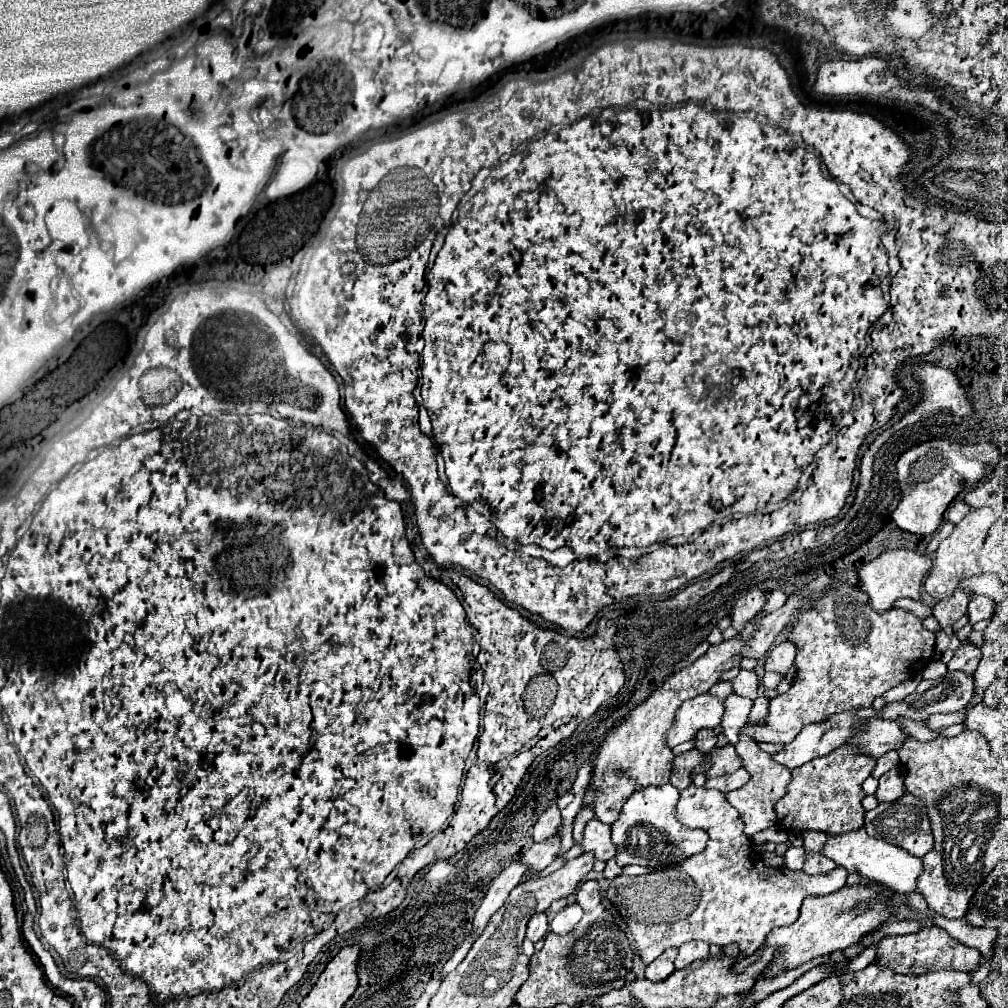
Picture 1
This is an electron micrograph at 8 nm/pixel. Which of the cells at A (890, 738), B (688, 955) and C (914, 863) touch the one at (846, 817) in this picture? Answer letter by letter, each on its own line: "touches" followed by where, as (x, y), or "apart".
A: touches (860, 751)
B: apart
C: touches (845, 832)

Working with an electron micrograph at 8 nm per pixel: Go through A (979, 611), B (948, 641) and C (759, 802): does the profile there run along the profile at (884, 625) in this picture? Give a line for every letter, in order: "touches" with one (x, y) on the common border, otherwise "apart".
A: apart
B: touches (935, 642)
C: touches (749, 737)

